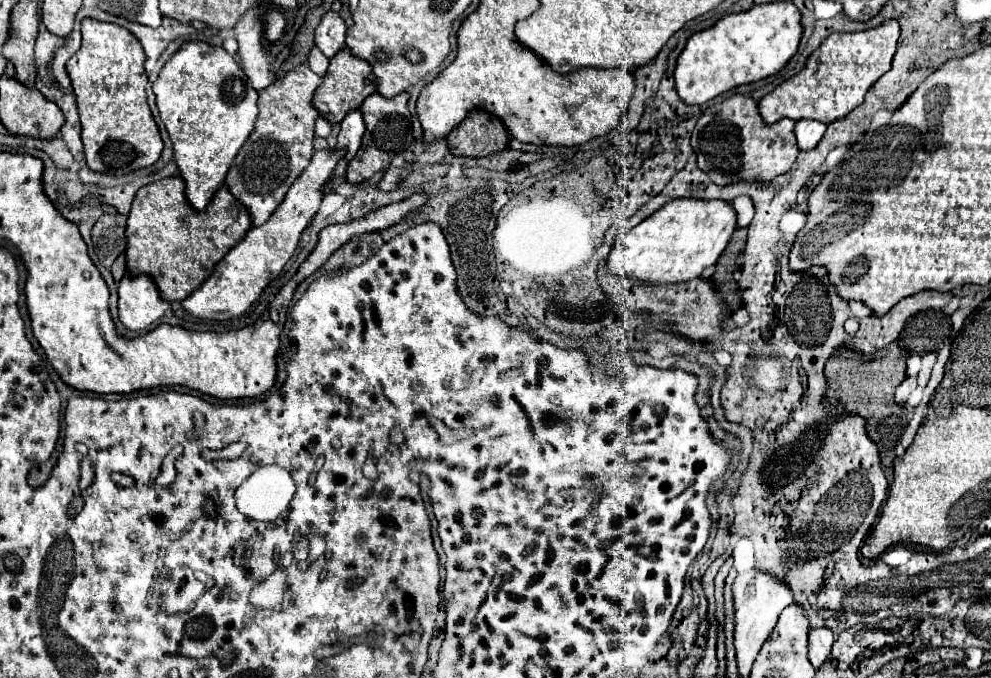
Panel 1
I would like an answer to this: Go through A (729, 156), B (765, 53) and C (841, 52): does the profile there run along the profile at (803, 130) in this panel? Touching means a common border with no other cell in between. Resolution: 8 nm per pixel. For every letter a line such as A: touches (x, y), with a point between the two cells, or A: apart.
A: touches (795, 136)
B: apart
C: touches (813, 119)

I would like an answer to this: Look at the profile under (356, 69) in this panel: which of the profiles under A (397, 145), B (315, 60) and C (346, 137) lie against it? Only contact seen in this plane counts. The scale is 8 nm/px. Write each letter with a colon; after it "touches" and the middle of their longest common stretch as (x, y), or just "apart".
A: touches (365, 98)
B: touches (326, 69)
C: touches (348, 113)

